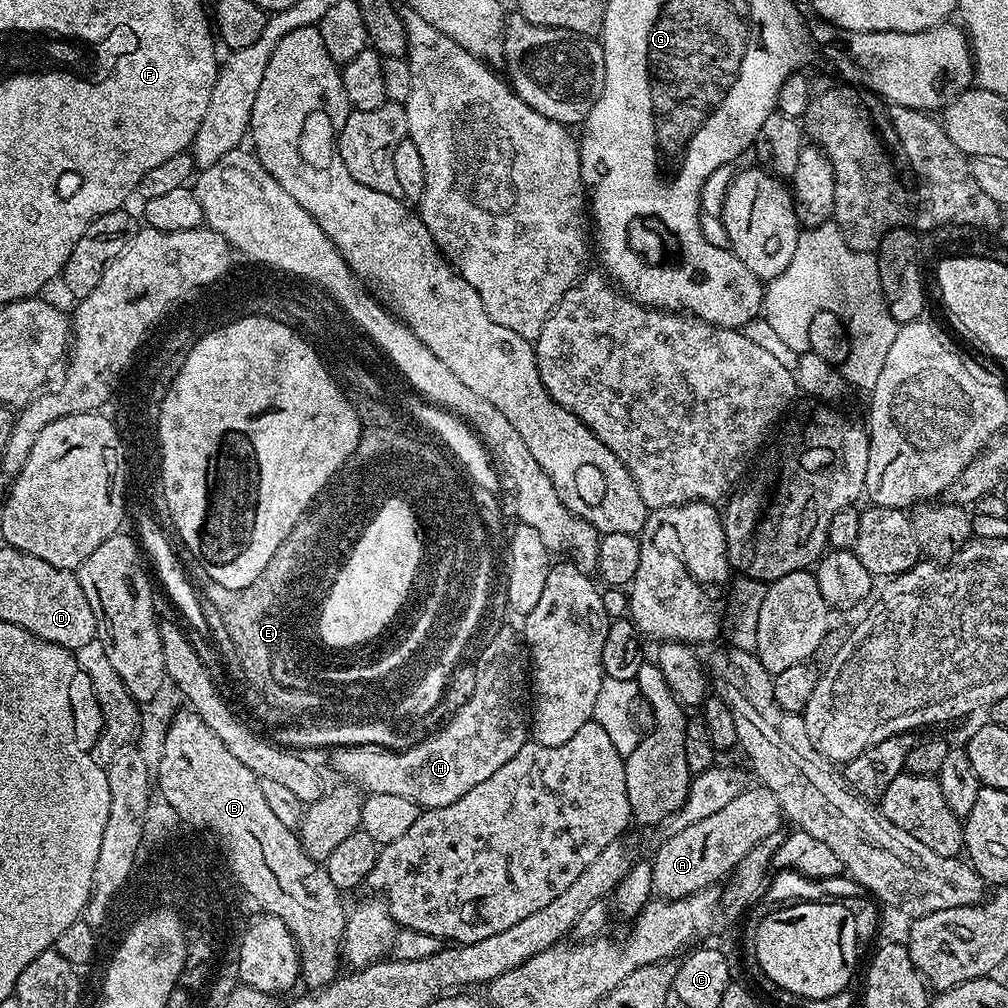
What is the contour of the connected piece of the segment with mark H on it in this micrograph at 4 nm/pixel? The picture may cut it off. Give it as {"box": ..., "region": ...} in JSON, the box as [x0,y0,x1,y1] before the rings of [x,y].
{"box":[336,628,530,810],"region":[[[500,628],[488,641],[484,644],[484,649],[480,652],[480,657],[476,660],[476,677],[472,680],[472,693],[464,700],[464,705],[453,714],[448,720],[445,728],[437,730],[433,736],[428,736],[425,740],[417,742],[413,748],[404,748],[401,752],[391,752],[391,747],[381,746],[378,744],[365,744],[361,742],[353,743],[352,748],[344,748],[336,756],[336,768],[345,776],[345,781],[351,782],[353,785],[359,786],[368,792],[377,792],[378,794],[398,794],[402,798],[410,798],[410,802],[414,802],[421,810],[425,808],[441,808],[442,806],[450,806],[450,802],[458,802],[458,798],[462,798],[462,794],[466,794],[470,790],[474,790],[474,786],[478,786],[478,782],[486,782],[486,778],[490,778],[490,774],[494,774],[494,770],[499,770],[502,766],[506,766],[506,762],[510,762],[510,758],[514,758],[514,754],[518,754],[518,750],[522,750],[524,744],[530,740],[530,708],[526,703],[526,668],[520,665],[520,656],[522,660],[522,644],[518,639],[518,632],[512,628]]]}

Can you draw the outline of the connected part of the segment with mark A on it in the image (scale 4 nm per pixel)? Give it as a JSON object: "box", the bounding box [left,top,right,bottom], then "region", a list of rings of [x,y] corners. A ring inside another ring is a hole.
{"box":[650,786,782,900],"region":[[[763,786],[745,787],[738,798],[733,798],[722,810],[702,818],[686,830],[678,830],[674,838],[659,841],[660,849],[650,860],[652,890],[657,897],[677,900],[694,894],[703,888],[719,885],[742,858],[766,838],[777,835],[781,830],[782,813],[778,798]],[[721,879],[721,880],[720,880]],[[720,880],[720,881],[719,881]]]}

